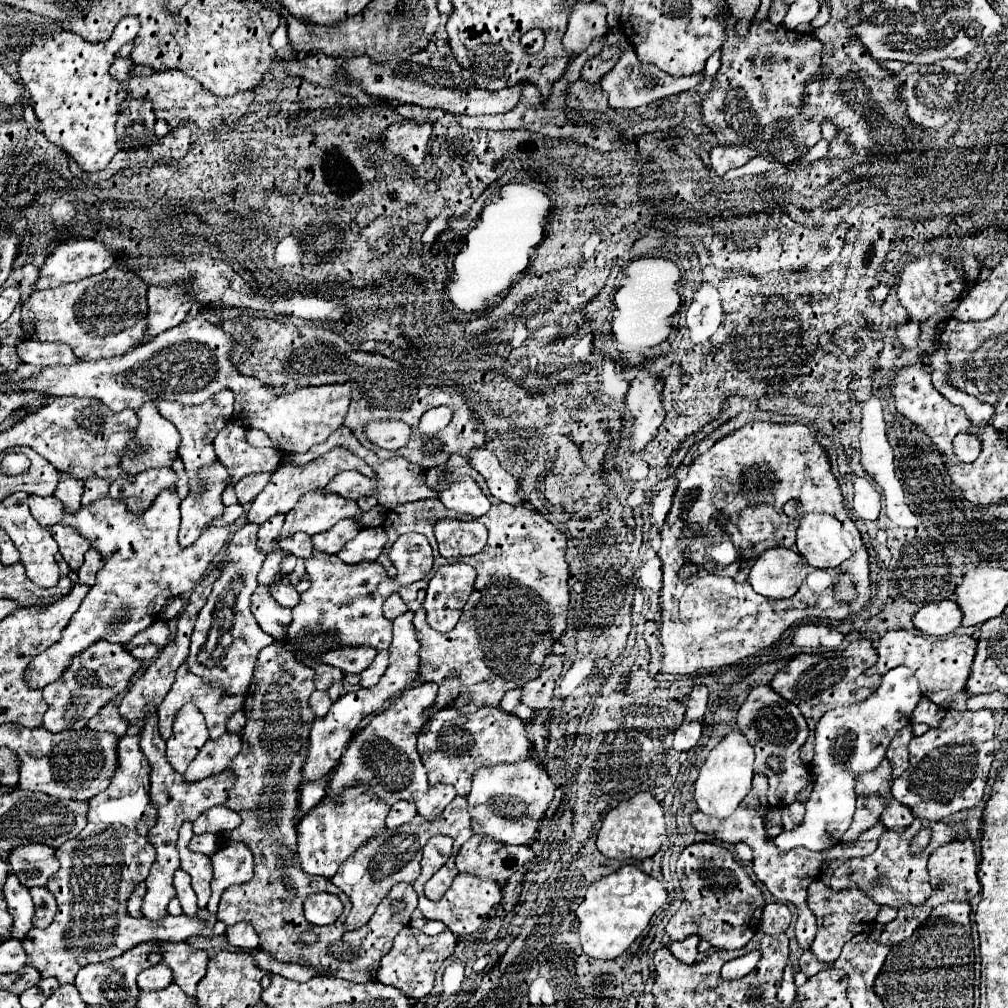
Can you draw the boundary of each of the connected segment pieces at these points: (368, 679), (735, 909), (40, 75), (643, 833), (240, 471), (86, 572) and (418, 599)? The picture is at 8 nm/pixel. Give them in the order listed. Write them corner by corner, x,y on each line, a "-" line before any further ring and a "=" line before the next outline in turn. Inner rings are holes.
380,651
372,661
372,665
366,671
362,671
360,675
362,687
374,687
380,681
380,677
386,673
386,669
388,669
388,651
=
716,843
688,845
676,863
676,873
684,891
684,903
666,925
672,941
702,935
712,947
732,951
742,949
754,937
764,909
764,895
726,847
=
134,15
122,17
118,25
114,27
108,41
102,43
86,43
82,37
68,33
68,31
54,31
46,35
34,35
34,39
24,45
20,57
18,57
18,75
24,83
24,87
30,93
30,105
36,111
38,121
44,127
44,135
48,141
62,147
84,171
100,171
106,169
106,165
112,161
112,157
120,151
118,137
116,137
116,121
118,121
118,105
128,97
126,91
122,91
120,81
112,79
110,65
114,63
116,51
132,41
138,35
140,23
=
636,793
632,799
622,801
604,817
596,845
598,845
598,851
608,859
642,861
642,859
654,857
662,847
664,839
666,839
666,823
664,823
662,805
650,793
=
236,419
226,423
213,442
218,460
226,465
230,471
228,485
238,483
238,479
246,477
248,473
272,472
280,465
282,455
272,449
256,449
246,443
244,427
=
90,549
90,551
86,553
86,559
84,559
82,567
78,569
78,583
92,587
92,585
94,585
94,577
96,577
96,573
98,573
100,567
102,567
100,555
=
430,577
422,579
422,581
416,581
414,585
406,585
406,587
402,587
402,589
398,591
400,597
404,599
404,603
408,605
408,609
412,609
412,611
418,613
418,615
424,613
424,607
420,607
420,605
422,605
422,601
424,601
428,581
430,581

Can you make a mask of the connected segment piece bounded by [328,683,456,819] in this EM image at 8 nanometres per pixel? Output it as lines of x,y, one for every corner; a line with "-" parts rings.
436,683
408,687
408,691
394,699
388,709
378,713
360,733
356,733
340,763
332,771
328,795
338,797
344,787
350,787
354,783
368,783
374,789
374,793
390,807
402,799
414,801
420,815
424,815
426,819
438,817
444,811
444,807
450,801
454,801
456,789
452,785
430,787
426,781
424,765
416,751
416,735
426,723
424,711
434,703
436,693

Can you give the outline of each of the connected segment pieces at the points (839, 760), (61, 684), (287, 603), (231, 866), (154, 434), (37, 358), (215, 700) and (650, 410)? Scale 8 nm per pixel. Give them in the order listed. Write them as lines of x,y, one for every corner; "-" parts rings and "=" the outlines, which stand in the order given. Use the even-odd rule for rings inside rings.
896,667
882,677
882,683
872,699
828,711
818,721
814,761
810,763
810,769
816,777
814,791
806,801
804,823
798,825
798,829
794,831
782,831
778,839
774,839
774,843
782,851
790,851
794,847
826,851
840,843
840,837
850,827
854,815
856,775
868,773
878,767
878,763
886,755
892,737
910,723
912,711
918,705
920,697
922,693
914,673
908,667
=
94,643
86,649
86,653
74,657
74,663
66,669
60,681
44,687
44,701
48,703
48,711
44,713
44,727
52,733
60,733
64,729
84,729
88,719
98,713
108,701
114,701
122,689
128,687
130,677
138,671
140,661
134,659
128,651
124,651
118,643
=
276,583
270,587
270,593
272,597
282,605
282,607
296,607
298,601
300,601
300,593
296,589
292,589
290,585
282,585
282,583
=
234,843
228,847
218,849
212,855
212,867
214,867
214,877
212,877
212,897
208,903
208,911
216,915
220,895
224,889
230,885
246,883
252,879
254,871
254,855
250,849
246,849
244,843
=
154,401
144,403
138,409
138,417
140,425
136,429
134,443
142,447
142,451
126,453
122,457
122,469
136,475
140,471
146,471
148,467
170,467
174,457
178,455
178,429
158,413
=
22,341
16,345
18,349
18,357
24,363
32,363
32,365
54,365
54,363
62,363
62,365
72,365
78,357
70,351
68,345
64,343
48,343
48,341
=
182,663
176,671
176,681
172,685
172,689
168,691
168,695
164,697
162,705
158,705
157,714
160,717
158,721
159,732
164,740
167,740
172,735
172,721
176,711
184,705
184,703
196,703
196,707
200,709
200,713
206,717
206,725
210,731
210,739
218,739
220,735
226,733
226,719
234,713
240,711
244,707
244,697
222,697
222,685
216,681
204,681
198,675
190,673
188,665
=
638,373
626,393
626,407
632,419
632,451
640,451
664,421
660,381
652,373

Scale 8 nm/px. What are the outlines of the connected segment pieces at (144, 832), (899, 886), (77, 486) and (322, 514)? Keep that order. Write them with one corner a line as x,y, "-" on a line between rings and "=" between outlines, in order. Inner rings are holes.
138,735
120,739
118,773
114,773
106,791
88,801
88,825
76,839
56,849
60,869
48,879
48,891
58,901
58,913
52,925
46,929
32,929
22,941
28,955
26,965
38,969
42,977
56,977
60,985
74,983
76,973
84,965
118,957
138,943
150,939
178,943
206,927
206,923
196,917
166,915
152,921
134,919
126,911
126,901
134,885
148,877
156,859
154,845
148,841
148,831
156,825
158,811
148,795
150,765
138,747
138,739
=
914,819
920,823
912,823
912,827
908,827
902,835
898,835
896,831
886,831
886,835
882,835
878,849
868,855
868,857
858,857
858,859
848,859
844,861
830,878
830,887
835,891
844,891
844,889
860,889
866,895
870,895
874,899
874,903
878,905
888,905
888,907
902,907
904,903
910,905
918,905
924,903
932,891
930,887
930,877
928,871
924,867
924,861
928,859
928,855
934,851
934,847
940,847
944,843
950,843
950,839
954,839
950,825
946,823
938,823
938,821
922,821
922,819
-
924,825
932,831
930,843
924,851
920,853
912,853
910,851
910,841
912,837
924,829
=
60,473
60,483
58,483
58,489
54,491
54,495
56,495
66,507
80,507
82,491
84,491
84,485
82,485
74,475
=
316,489
316,491
308,491
308,493
304,493
304,495
298,499
296,509
292,509
290,513
286,513
286,523
284,523
284,529
282,529
280,539
282,539
284,535
292,535
292,533
296,533
296,531
304,531
304,533
308,533
308,535
324,533
324,531
328,531
330,527
334,527
334,525
336,525
338,521
342,521
342,519
352,519
352,521
358,523
360,527
380,527
382,521
384,521
384,517
386,517
386,509
384,509
382,505
378,505
376,509
370,509
370,511
362,511
362,509
358,507
358,503
352,501
352,499
342,499
340,495
324,493
324,489

